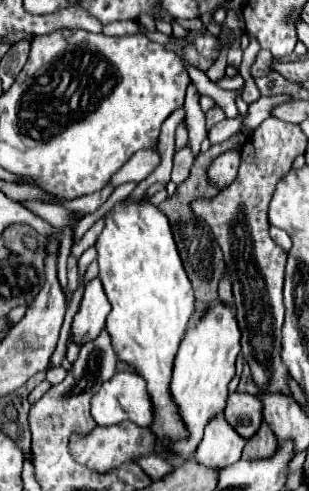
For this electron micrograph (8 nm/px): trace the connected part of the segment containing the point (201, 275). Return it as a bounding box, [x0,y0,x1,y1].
[158,133,244,303]

